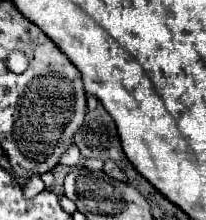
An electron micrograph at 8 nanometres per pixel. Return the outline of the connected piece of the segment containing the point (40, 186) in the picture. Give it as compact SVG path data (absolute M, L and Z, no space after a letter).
M31 176L31 178L21 186L21 190L23 190L25 198L35 198L39 192L45 190L45 184L41 182L39 176Z

